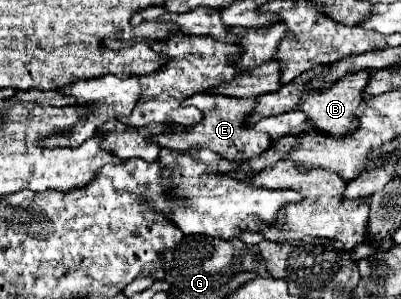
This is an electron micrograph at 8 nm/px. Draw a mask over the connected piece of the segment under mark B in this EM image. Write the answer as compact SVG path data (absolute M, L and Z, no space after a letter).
M366 70L354 72L354 74L346 74L334 86L304 96L304 100L300 102L300 110L308 116L308 120L318 130L322 130L322 132L326 132L326 134L330 134L334 138L342 138L342 134L352 134L354 126L358 126L356 108L366 100L364 98L364 90L366 90L368 82L370 82L370 72L366 72Z

